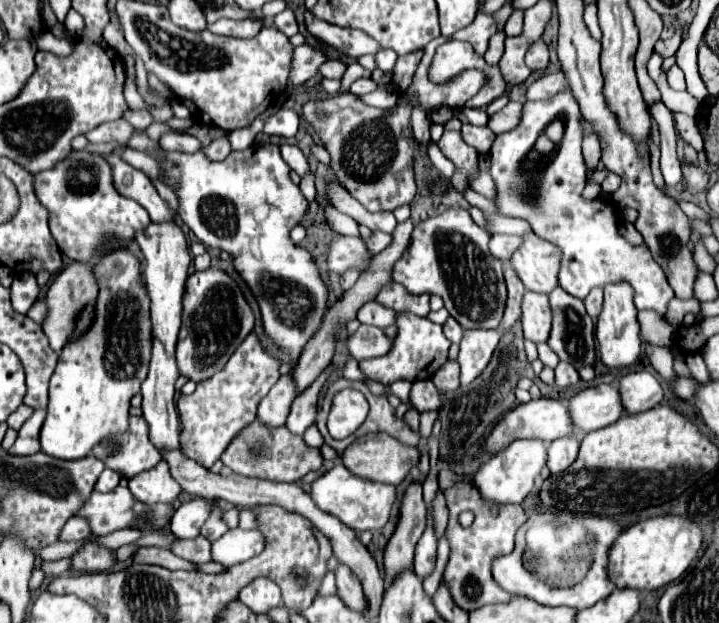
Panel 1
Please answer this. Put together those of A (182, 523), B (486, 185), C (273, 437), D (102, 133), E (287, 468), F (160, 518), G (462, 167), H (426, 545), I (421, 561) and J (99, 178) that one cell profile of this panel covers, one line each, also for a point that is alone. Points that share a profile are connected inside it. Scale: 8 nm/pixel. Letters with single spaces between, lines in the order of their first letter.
A
B
C E
D
F
G
H I
J

